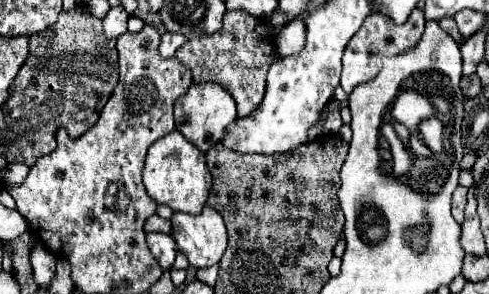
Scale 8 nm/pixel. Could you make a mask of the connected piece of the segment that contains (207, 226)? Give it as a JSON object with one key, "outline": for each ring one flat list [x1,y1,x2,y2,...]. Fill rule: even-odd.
{"outline":[[210,206,198,216,176,212,172,216,172,238,194,268,218,264,228,244,226,224,220,212]]}

